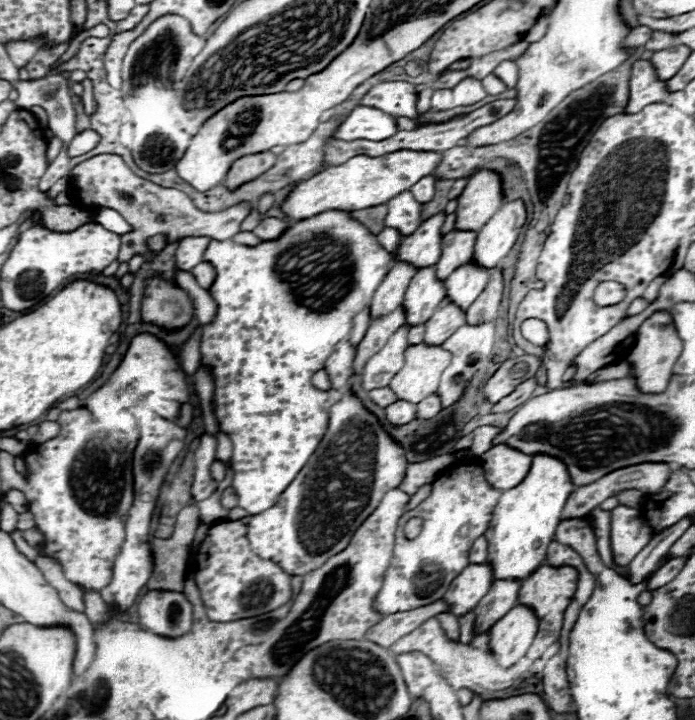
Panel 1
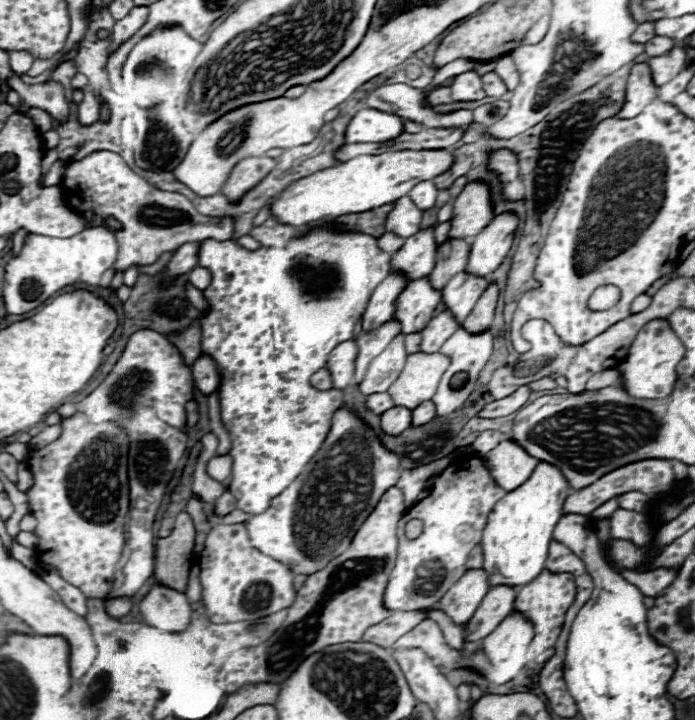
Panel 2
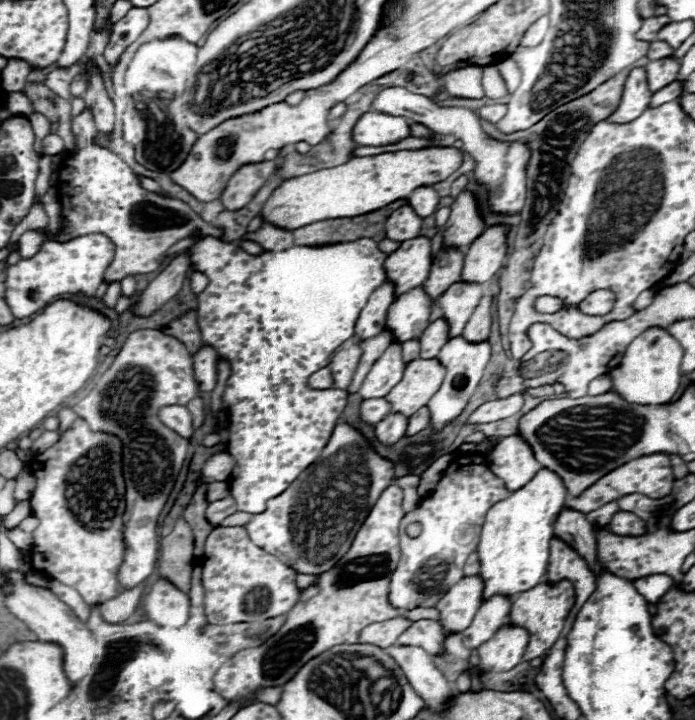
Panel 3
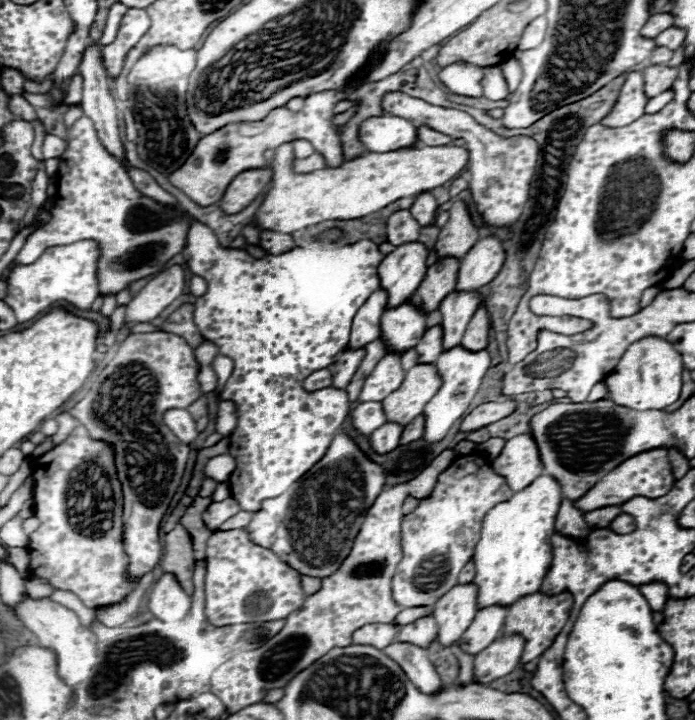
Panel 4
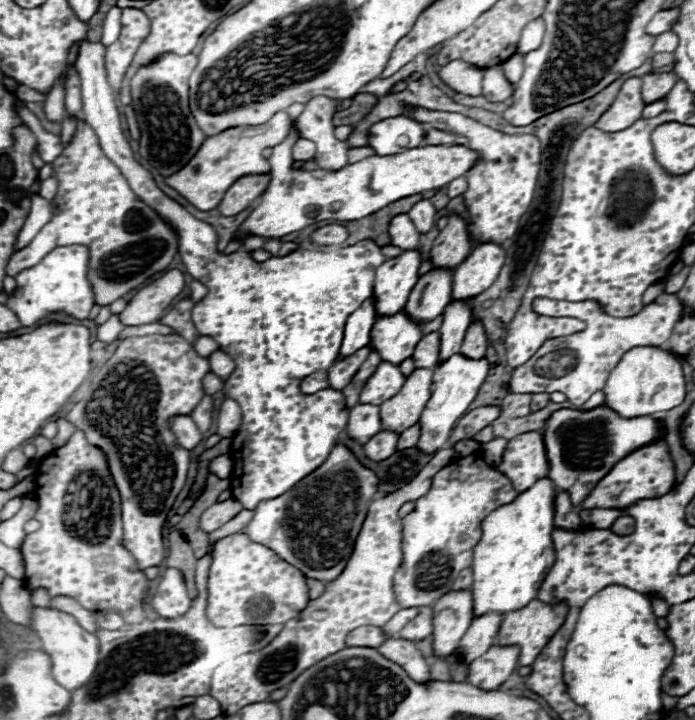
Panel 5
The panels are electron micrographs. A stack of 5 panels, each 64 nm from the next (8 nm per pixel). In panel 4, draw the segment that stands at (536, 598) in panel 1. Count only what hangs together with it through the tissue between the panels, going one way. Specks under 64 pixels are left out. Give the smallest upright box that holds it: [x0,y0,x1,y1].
[500,592,572,664]

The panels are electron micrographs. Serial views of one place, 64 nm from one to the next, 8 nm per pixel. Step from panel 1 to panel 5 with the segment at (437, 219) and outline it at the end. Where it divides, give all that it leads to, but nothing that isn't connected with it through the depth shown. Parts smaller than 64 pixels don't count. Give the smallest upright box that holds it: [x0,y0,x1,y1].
[372,250,418,318]

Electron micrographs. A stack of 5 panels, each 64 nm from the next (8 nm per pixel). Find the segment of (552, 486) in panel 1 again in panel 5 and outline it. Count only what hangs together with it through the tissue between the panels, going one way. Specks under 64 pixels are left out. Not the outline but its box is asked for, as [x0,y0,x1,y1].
[472,478,556,618]

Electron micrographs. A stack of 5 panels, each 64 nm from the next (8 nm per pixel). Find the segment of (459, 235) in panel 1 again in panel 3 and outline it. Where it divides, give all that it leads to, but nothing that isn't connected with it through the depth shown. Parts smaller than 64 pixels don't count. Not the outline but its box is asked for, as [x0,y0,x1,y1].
[424,250,464,300]

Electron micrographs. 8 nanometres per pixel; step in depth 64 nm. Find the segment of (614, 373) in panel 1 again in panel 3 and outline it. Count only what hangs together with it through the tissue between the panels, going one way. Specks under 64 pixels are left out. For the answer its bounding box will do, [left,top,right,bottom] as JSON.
[588,373,612,396]

